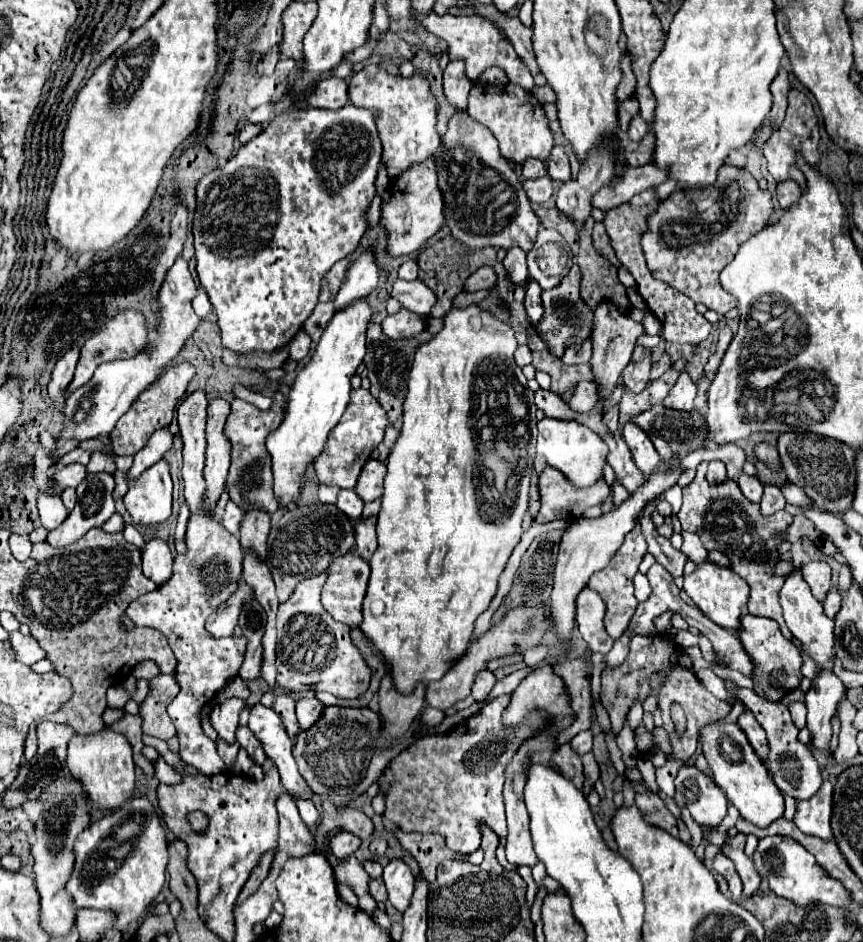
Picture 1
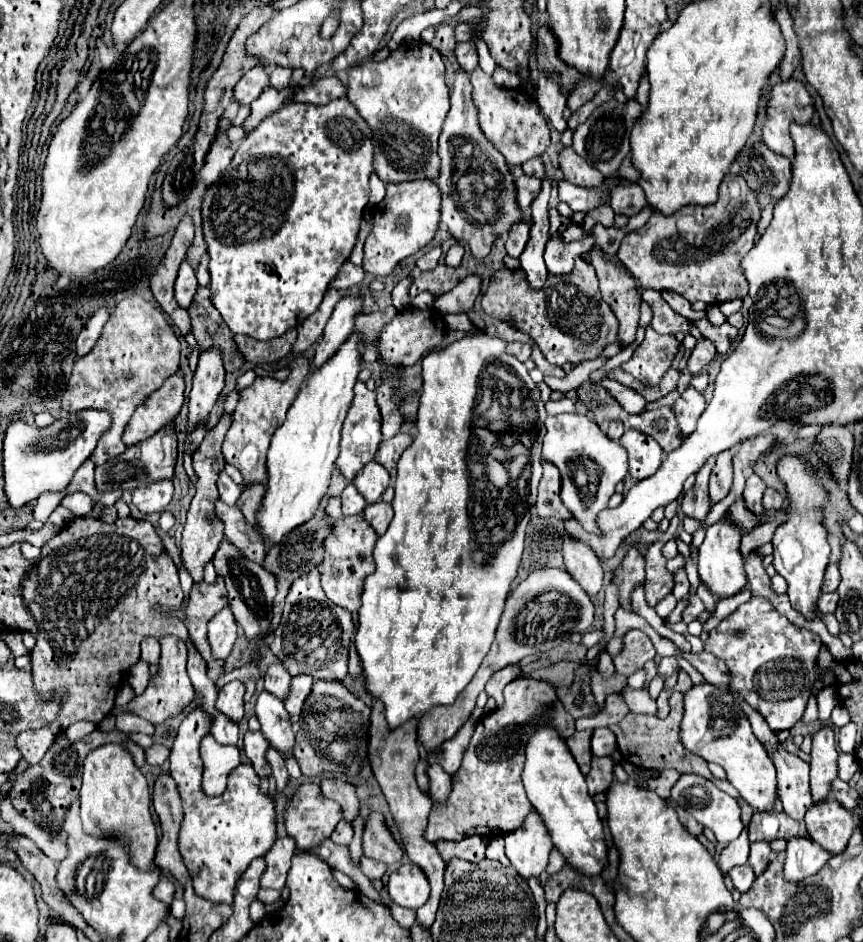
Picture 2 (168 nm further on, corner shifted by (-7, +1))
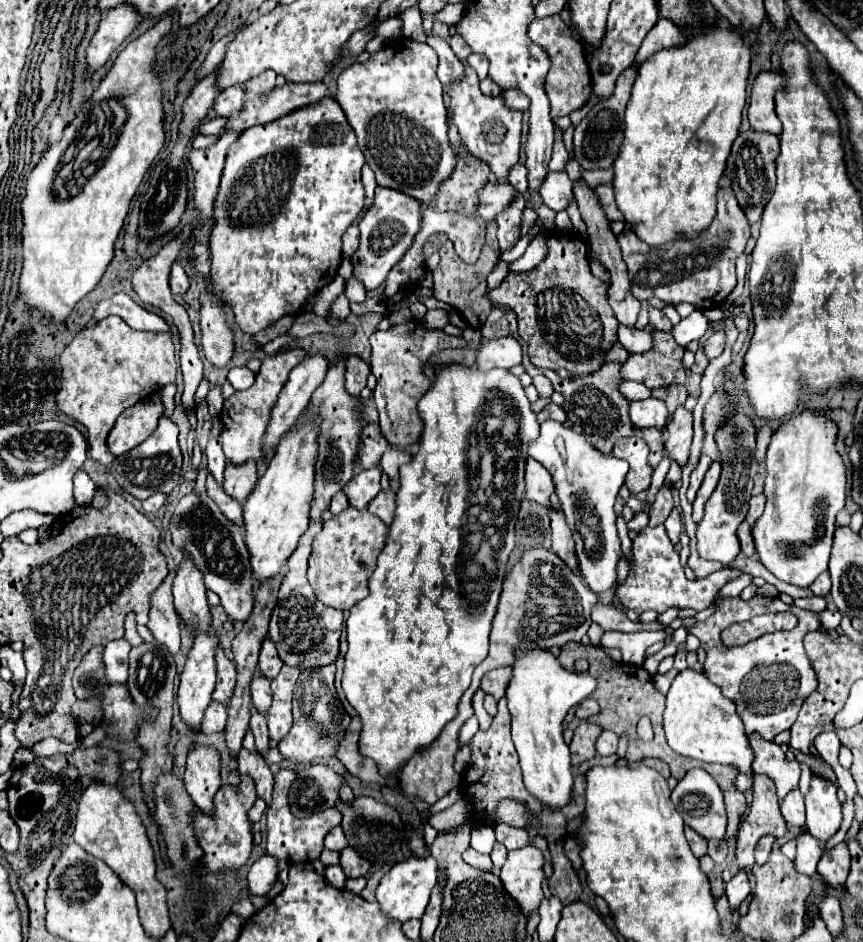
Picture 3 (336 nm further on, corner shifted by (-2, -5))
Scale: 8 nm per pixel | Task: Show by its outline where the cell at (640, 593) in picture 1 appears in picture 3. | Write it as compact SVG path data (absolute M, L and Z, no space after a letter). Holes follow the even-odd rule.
M663 525L645 527L639 533L639 537L633 539L633 559L635 559L633 571L629 573L627 581L617 589L617 597L625 607L635 611L637 615L651 609L663 613L669 607L679 607L679 609L691 607L695 611L703 611L705 607L709 607L709 603L715 599L717 591L725 583L743 575L739 569L721 569L701 581L687 581L683 575L683 567L679 563L679 553L673 549L673 543L669 541Z

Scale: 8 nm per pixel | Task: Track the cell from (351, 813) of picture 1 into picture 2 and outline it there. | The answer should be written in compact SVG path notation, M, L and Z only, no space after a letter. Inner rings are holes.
M324 777L322 783L320 783L320 791L322 791L324 797L340 803L346 821L352 823L356 819L356 815L360 811L360 803L358 803L358 797L356 797L356 785L354 783L346 781L346 779Z

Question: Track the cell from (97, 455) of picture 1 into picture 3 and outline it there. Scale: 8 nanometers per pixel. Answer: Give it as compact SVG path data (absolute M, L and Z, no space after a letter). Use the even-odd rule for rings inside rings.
M117 315L103 319L99 325L81 329L73 343L65 347L59 361L63 379L61 391L57 393L57 407L61 413L87 427L89 455L101 465L109 465L115 459L107 447L107 437L115 419L143 397L175 383L177 373L171 333L137 331Z

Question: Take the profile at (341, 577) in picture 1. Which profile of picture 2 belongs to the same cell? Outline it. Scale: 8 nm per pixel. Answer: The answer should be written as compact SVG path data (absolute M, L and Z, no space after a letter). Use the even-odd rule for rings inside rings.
M356 513L352 517L340 517L334 521L332 531L324 539L324 559L320 563L322 573L322 589L328 595L328 599L348 611L358 611L360 607L360 595L364 591L364 577L374 573L374 545L376 545L378 533L364 521L362 513Z

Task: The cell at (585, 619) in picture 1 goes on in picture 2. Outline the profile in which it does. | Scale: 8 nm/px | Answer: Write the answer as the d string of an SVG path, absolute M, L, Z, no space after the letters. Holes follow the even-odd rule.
M568 533L564 535L562 555L564 555L566 571L584 587L584 591L590 597L594 597L602 589L600 559L596 559L596 555L582 541L572 541Z

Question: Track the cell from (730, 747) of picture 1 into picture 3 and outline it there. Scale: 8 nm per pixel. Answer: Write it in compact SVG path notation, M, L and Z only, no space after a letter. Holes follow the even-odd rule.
M685 669L675 677L667 693L663 725L667 743L675 753L705 763L731 765L741 775L753 775L753 749L749 745L743 721L735 711L735 703L723 697L719 687L715 687L705 675L695 675L695 671Z

